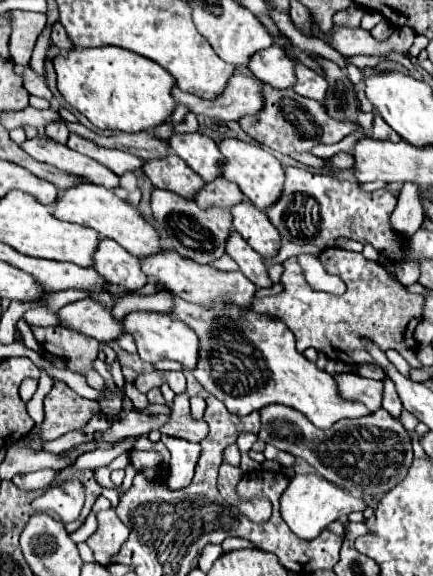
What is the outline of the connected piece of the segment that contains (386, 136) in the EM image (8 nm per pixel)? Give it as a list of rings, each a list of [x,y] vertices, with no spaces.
[[[380,116],[374,118],[374,128],[378,128],[372,136],[380,138],[380,140],[390,140],[390,142],[400,142],[402,138],[396,136],[396,132],[392,132],[392,128],[388,128],[388,124],[384,124],[384,120],[380,120]]]

